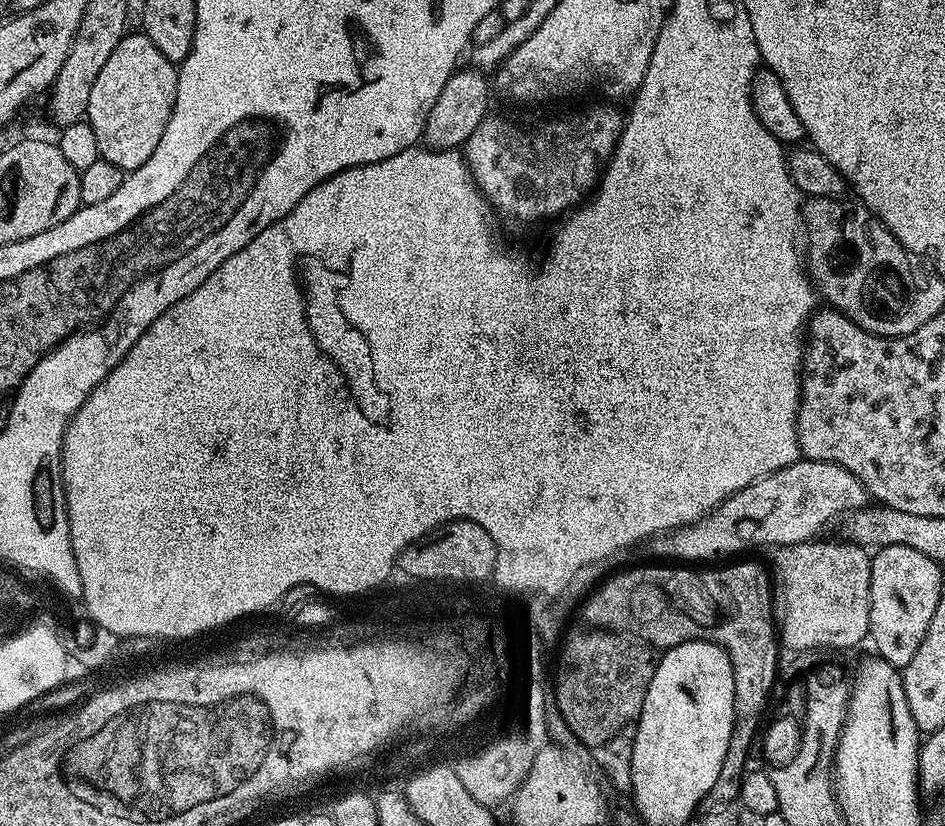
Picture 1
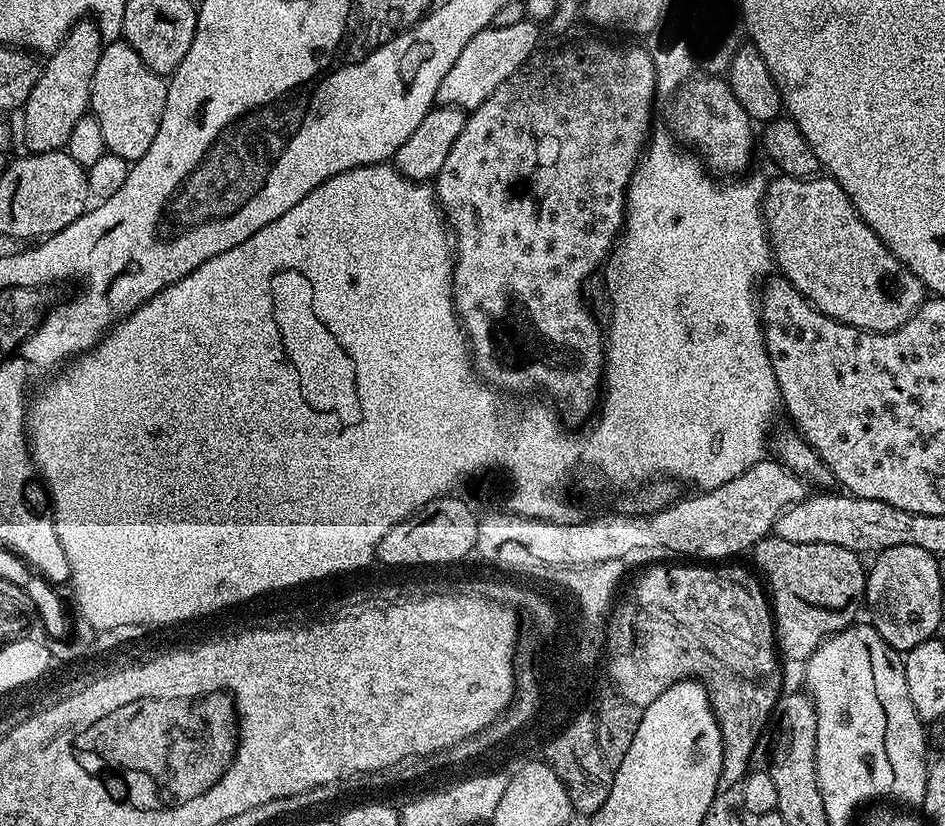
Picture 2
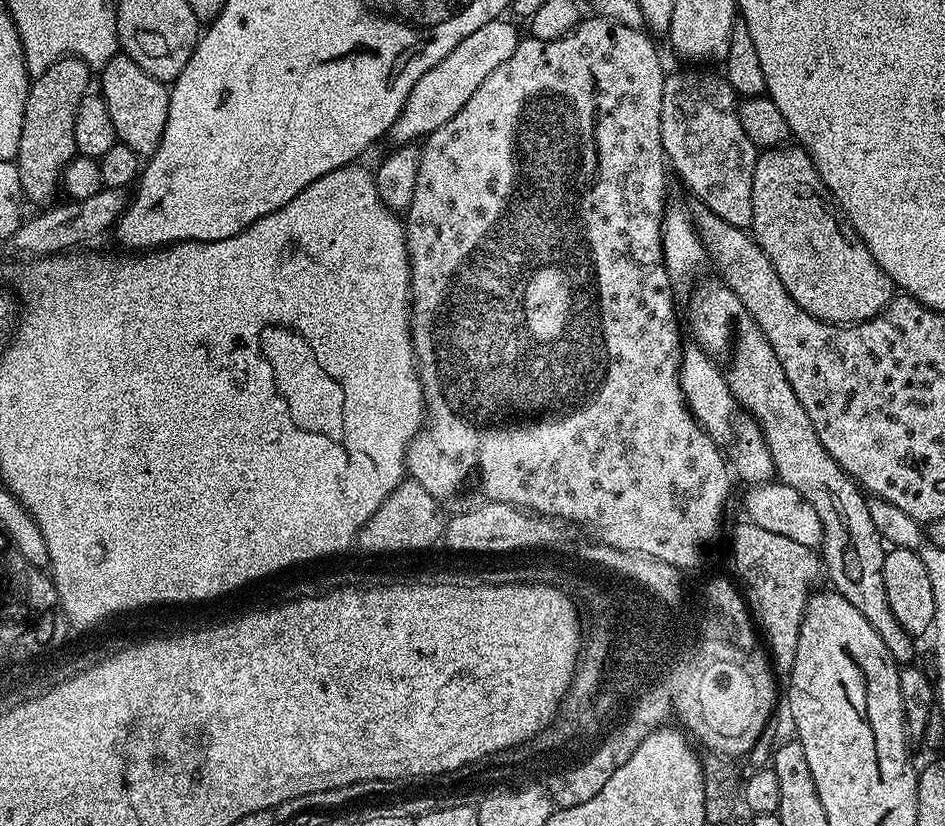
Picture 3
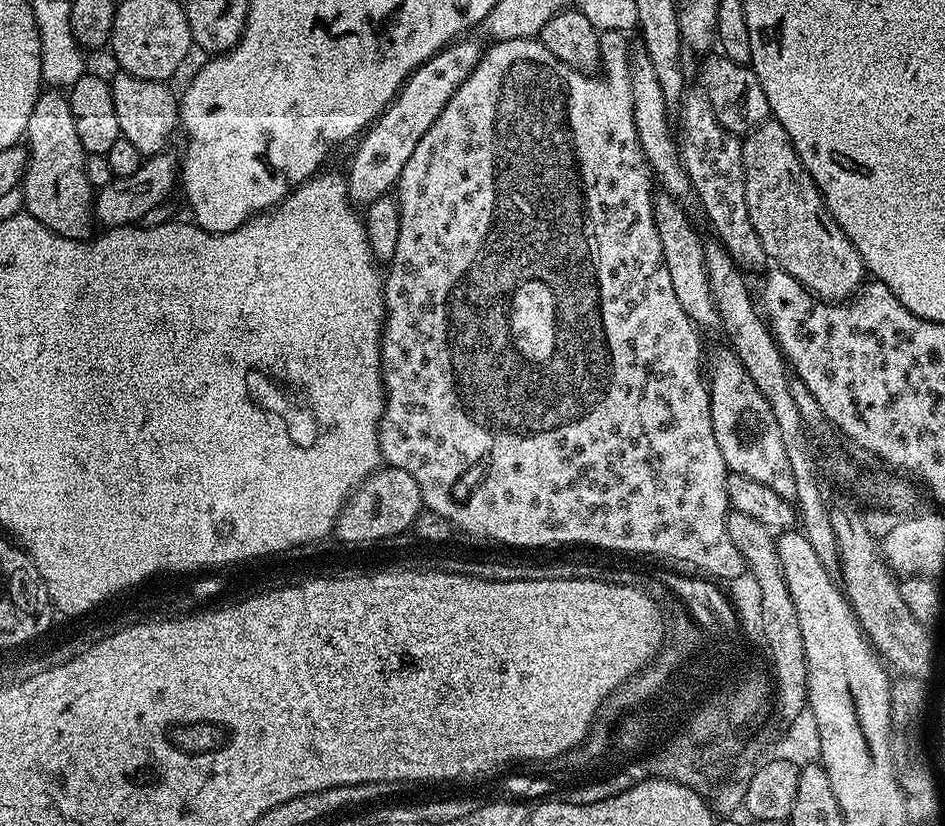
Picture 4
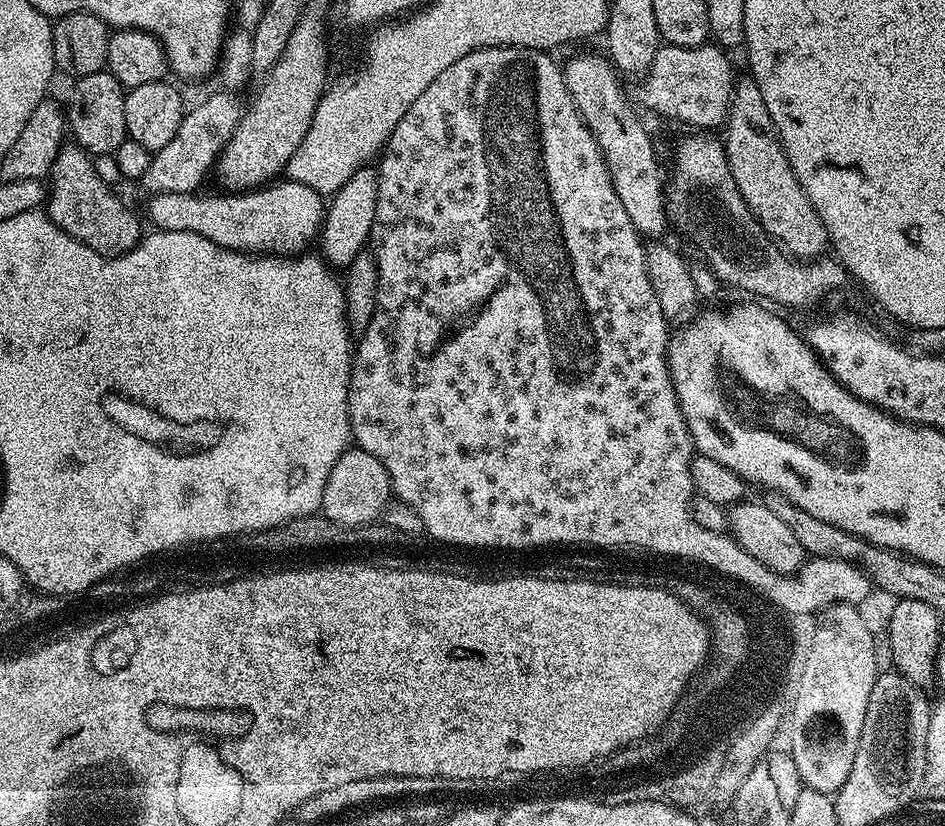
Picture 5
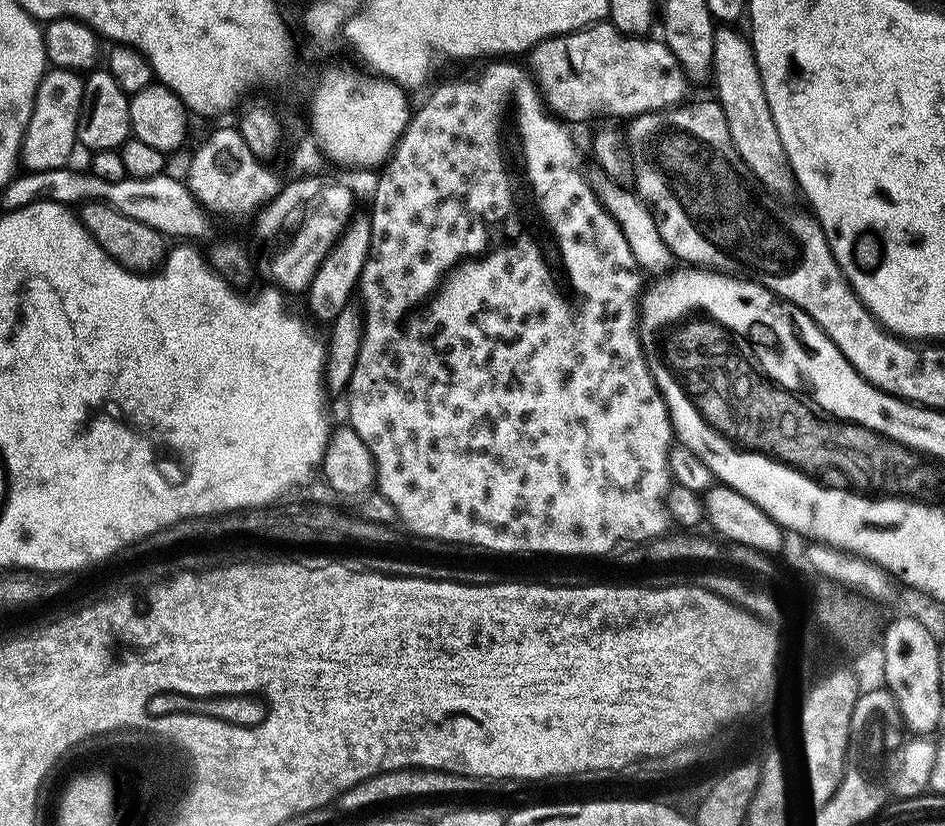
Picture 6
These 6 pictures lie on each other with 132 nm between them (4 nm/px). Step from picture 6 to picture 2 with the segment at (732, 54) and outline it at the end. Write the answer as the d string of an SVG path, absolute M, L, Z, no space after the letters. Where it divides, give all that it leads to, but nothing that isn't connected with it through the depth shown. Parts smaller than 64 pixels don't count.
M783 174L777 175L777 177L777 180L769 179L767 181L764 189L762 211L764 213L764 225L768 231L768 245L772 247L772 259L779 275L793 284L819 312L834 318L838 322L848 324L852 328L860 328L864 332L893 332L898 330L898 326L906 323L919 310L920 305L924 303L926 299L924 283L909 268L902 267L894 258L894 254L890 254L890 250L880 241L878 234L874 234L874 230L870 230L870 226L866 226L866 222L858 214L858 210L850 202L850 198L842 190L842 186L838 186L836 180L831 178L823 178L824 180L820 180L821 178L809 178L803 180L802 178L794 178Z

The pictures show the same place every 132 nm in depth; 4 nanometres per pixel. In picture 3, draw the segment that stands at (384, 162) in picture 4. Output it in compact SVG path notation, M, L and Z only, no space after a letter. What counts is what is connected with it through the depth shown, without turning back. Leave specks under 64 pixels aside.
M497 18L486 22L486 26L474 30L470 38L462 38L462 42L458 42L458 46L454 46L454 50L450 50L450 54L442 58L442 62L438 62L438 66L426 70L426 74L418 78L414 90L410 90L406 98L406 106L402 106L402 114L398 114L392 127L390 140L393 140L391 142L393 145L408 146L413 142L423 141L434 130L438 130L442 122L450 122L450 118L454 118L454 114L458 114L458 110L462 110L462 106L470 102L478 86L482 86L482 82L486 82L486 78L490 78L490 74L494 74L494 70L498 70L498 66L502 66L502 62L506 62L506 58L510 58L510 54L514 54L514 50L519 46L522 36L521 33L516 33L516 28L511 22L513 23L508 18Z

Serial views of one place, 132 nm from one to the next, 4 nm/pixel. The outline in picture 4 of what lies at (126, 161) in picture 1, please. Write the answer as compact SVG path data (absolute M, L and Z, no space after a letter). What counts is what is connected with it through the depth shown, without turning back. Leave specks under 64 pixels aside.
M123 70L117 73L116 77L111 77L110 83L121 137L132 143L140 151L141 157L156 156L169 147L172 135L178 132L180 106L177 93L172 93L167 83L131 76Z

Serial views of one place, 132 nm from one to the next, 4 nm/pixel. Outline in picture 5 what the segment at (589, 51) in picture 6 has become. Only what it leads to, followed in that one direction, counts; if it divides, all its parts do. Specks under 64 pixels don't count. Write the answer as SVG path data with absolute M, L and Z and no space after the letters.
M712 42L699 44L697 48L664 44L639 81L641 102L660 116L689 124L692 130L723 129L732 105L732 89L738 79L737 73L732 73L728 56L725 49Z

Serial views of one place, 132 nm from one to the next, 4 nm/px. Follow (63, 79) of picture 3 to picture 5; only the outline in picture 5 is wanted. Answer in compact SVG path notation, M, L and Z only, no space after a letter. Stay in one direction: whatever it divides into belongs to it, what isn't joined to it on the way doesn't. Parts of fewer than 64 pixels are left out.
M68 142L52 163L46 180L46 214L70 238L106 257L134 250L142 239L140 220L115 196L113 185L98 178L93 157L79 144Z

